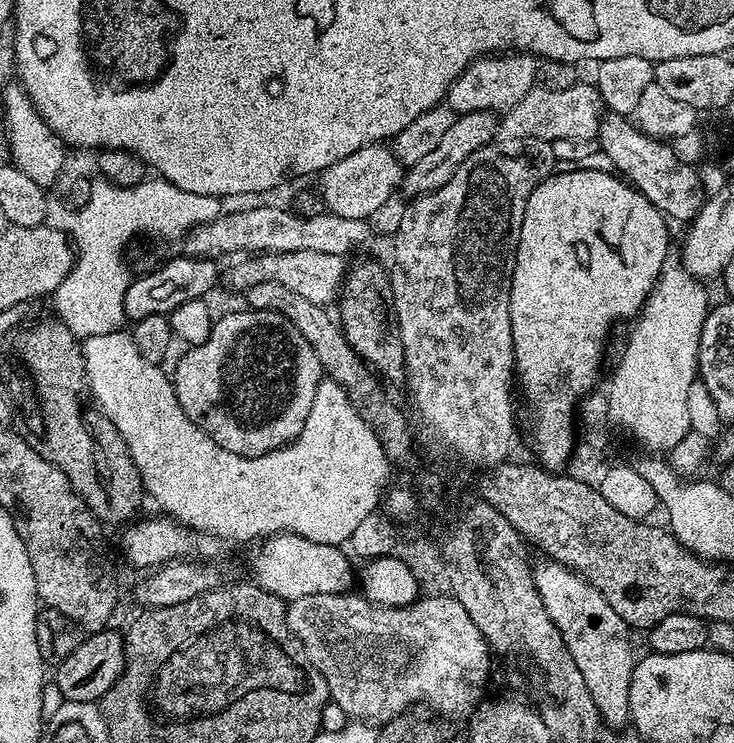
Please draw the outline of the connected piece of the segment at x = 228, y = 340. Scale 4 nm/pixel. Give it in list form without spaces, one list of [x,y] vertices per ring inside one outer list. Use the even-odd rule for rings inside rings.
[[[241,308],[241,312],[228,312],[220,321],[217,319],[206,342],[187,349],[188,353],[176,364],[174,383],[182,410],[222,450],[239,456],[261,456],[286,447],[302,434],[314,394],[325,379],[324,367],[318,362],[318,354],[314,354],[314,346],[290,318],[282,318],[274,310]]]

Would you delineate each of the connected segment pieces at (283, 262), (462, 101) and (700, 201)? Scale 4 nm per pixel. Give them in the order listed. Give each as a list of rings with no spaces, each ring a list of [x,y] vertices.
[[[294,250],[293,252],[270,252],[255,258],[244,258],[228,272],[228,280],[236,288],[247,290],[253,284],[262,282],[282,282],[294,294],[307,298],[315,304],[331,305],[337,299],[346,275],[346,262],[343,257],[334,254],[322,254],[314,250]]]
[[[526,52],[493,54],[475,60],[450,86],[446,97],[447,107],[456,114],[465,112],[494,112],[503,114],[510,111],[534,87],[536,82],[537,57]]]
[[[605,111],[600,117],[596,140],[599,151],[605,152],[611,159],[615,171],[633,188],[637,188],[669,221],[690,222],[701,215],[706,204],[706,191],[700,185],[700,176],[693,165],[678,158],[671,143],[644,135],[635,123],[630,122],[629,117],[610,111]]]

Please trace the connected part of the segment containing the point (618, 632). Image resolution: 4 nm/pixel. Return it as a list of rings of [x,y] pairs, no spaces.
[[[545,559],[543,563],[537,563],[532,570],[542,606],[546,606],[546,614],[550,614],[554,626],[558,626],[558,634],[562,634],[562,642],[566,642],[574,666],[578,666],[582,678],[586,678],[586,690],[590,690],[590,698],[594,698],[594,706],[598,706],[601,721],[608,726],[615,725],[612,724],[615,720],[627,721],[632,715],[630,678],[637,662],[637,657],[632,656],[628,623],[618,618],[614,606],[606,602],[589,580],[557,560]]]

